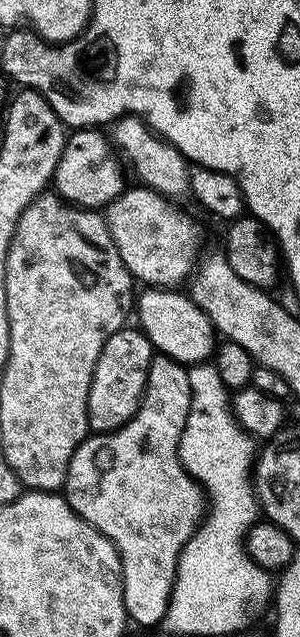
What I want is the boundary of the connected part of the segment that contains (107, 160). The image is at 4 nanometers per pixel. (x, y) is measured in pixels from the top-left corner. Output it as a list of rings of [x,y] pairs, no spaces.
[[[97,127],[72,130],[66,136],[63,155],[59,155],[59,163],[53,172],[51,185],[57,196],[78,208],[103,209],[127,188],[126,166],[112,140],[99,130]]]

